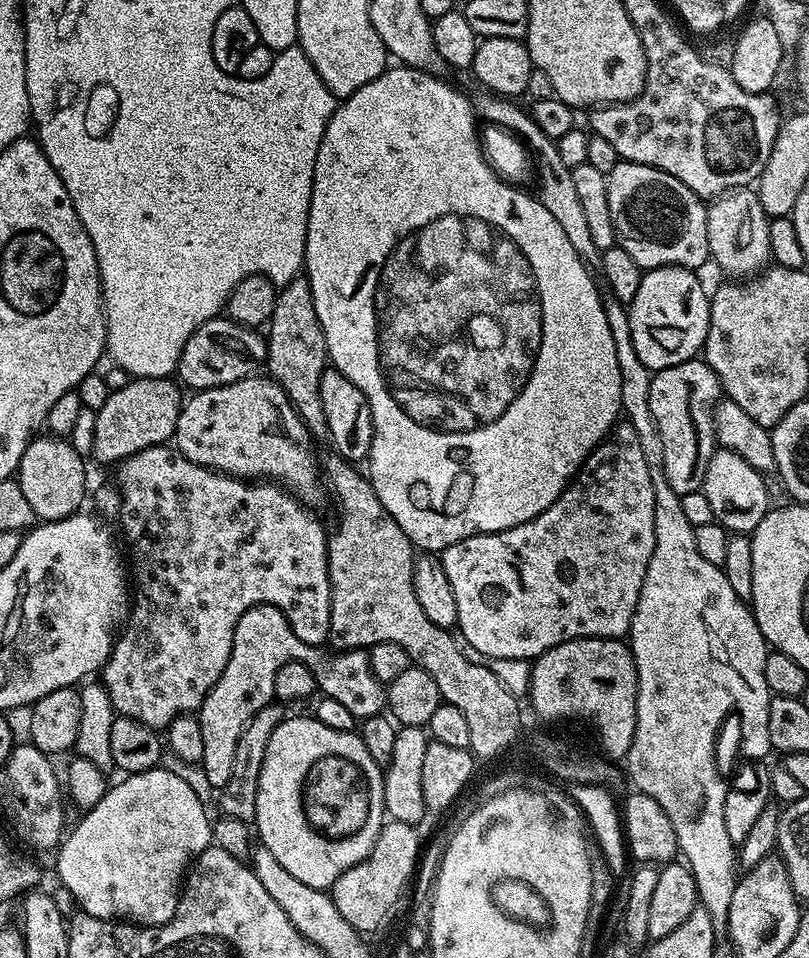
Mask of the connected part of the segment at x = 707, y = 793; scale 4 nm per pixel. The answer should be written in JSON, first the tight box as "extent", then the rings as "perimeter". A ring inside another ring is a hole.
{"extent":[604,298,773,934],"perimeter":[[[610,298],[605,301],[604,309],[606,310],[610,334],[613,335],[614,348],[617,351],[619,374],[622,375],[621,411],[625,414],[628,423],[634,426],[634,430],[638,432],[638,442],[641,443],[642,454],[645,455],[646,464],[650,470],[650,478],[654,482],[654,554],[650,554],[650,566],[646,566],[646,578],[642,582],[642,594],[638,598],[638,606],[634,610],[634,618],[630,629],[630,647],[638,670],[638,698],[636,699],[638,718],[634,726],[634,742],[630,746],[626,757],[626,765],[628,764],[626,776],[635,791],[654,798],[654,802],[658,802],[658,806],[662,806],[662,810],[666,810],[666,818],[670,818],[670,826],[674,826],[676,831],[676,847],[679,855],[683,857],[694,874],[699,903],[710,914],[710,918],[714,918],[714,930],[720,934],[725,931],[728,915],[730,914],[730,898],[736,889],[738,848],[737,845],[732,843],[730,834],[726,834],[726,794],[730,791],[730,784],[727,784],[720,777],[720,768],[716,765],[716,735],[719,734],[720,723],[727,718],[728,712],[736,711],[740,715],[741,754],[748,760],[760,760],[767,752],[771,753],[773,751],[773,746],[770,742],[770,726],[768,725],[772,696],[766,686],[766,658],[770,651],[770,645],[758,626],[756,615],[752,613],[751,607],[745,601],[740,600],[738,594],[734,592],[723,569],[714,566],[714,562],[706,562],[706,558],[702,558],[702,554],[698,554],[698,546],[694,543],[694,528],[686,518],[686,513],[682,510],[681,497],[674,490],[670,490],[670,482],[666,482],[666,474],[662,466],[662,438],[658,434],[657,423],[654,422],[653,414],[650,413],[651,369],[645,366],[634,351],[633,339],[630,335],[629,316],[625,305],[614,298]]]}

